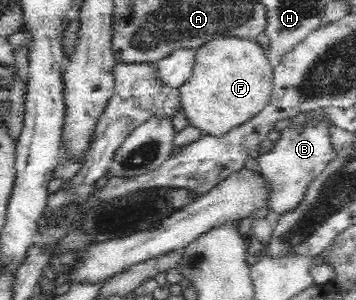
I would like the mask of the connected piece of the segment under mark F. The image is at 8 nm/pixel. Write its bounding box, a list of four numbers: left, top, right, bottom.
[179,36,273,134]

